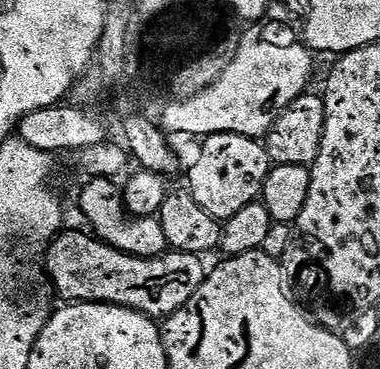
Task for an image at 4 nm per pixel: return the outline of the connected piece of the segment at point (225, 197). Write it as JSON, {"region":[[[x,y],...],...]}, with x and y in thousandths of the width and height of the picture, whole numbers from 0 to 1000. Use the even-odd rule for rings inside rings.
{"region":[[[550,363],[532,377],[534,398],[503,450],[492,493],[497,520],[550,585],[595,596],[629,580],[655,550],[674,545],[692,523],[703,472],[718,453],[689,382],[632,363]]]}

